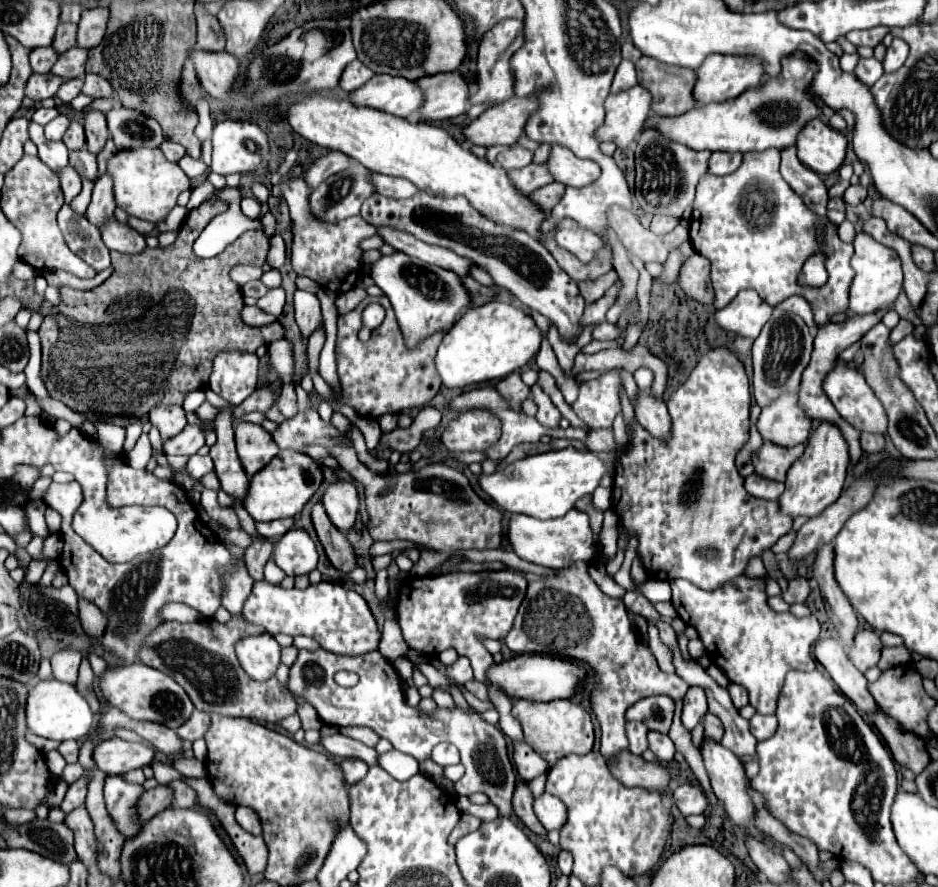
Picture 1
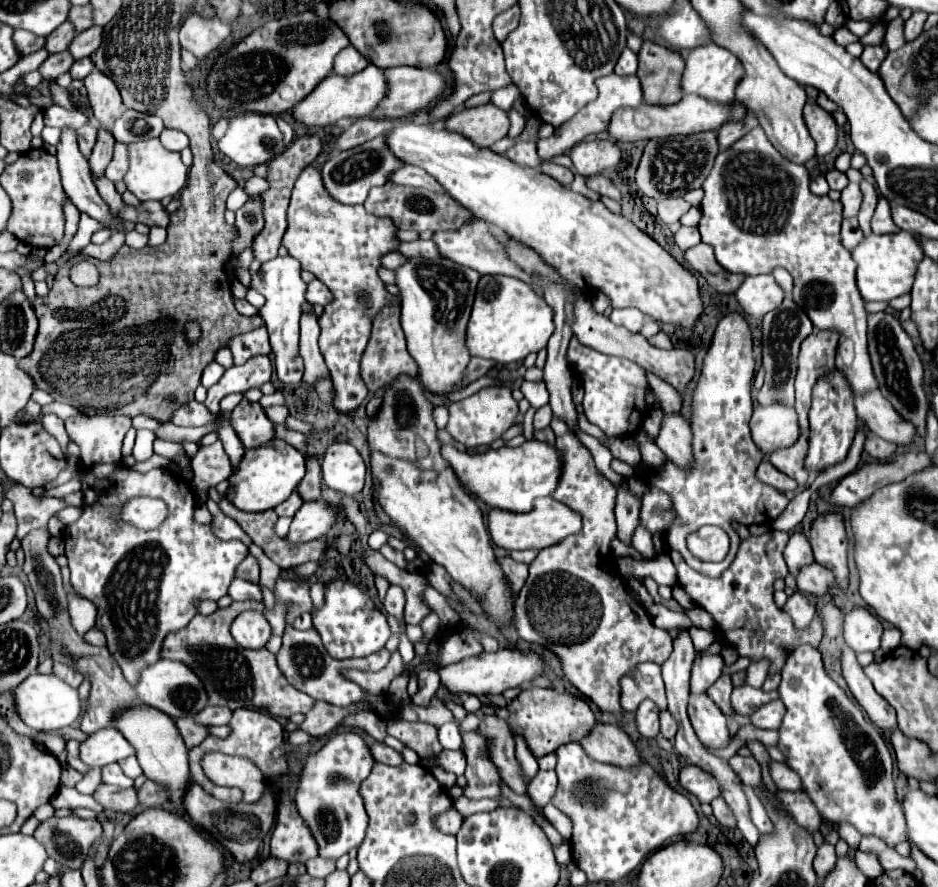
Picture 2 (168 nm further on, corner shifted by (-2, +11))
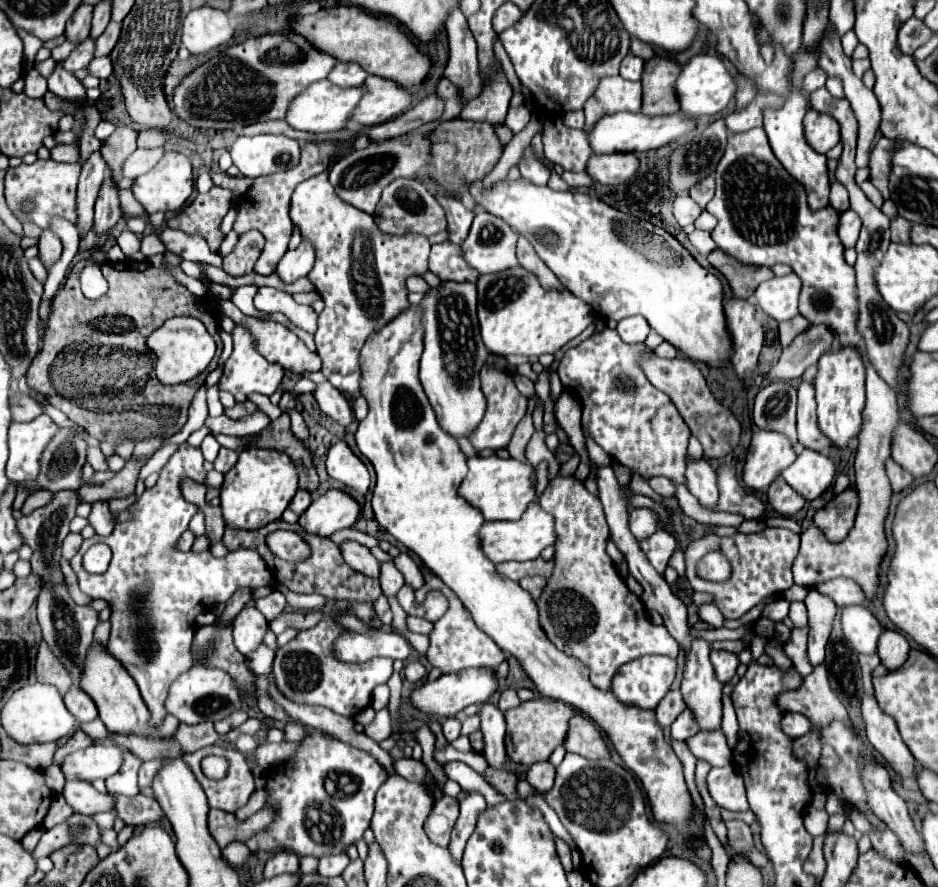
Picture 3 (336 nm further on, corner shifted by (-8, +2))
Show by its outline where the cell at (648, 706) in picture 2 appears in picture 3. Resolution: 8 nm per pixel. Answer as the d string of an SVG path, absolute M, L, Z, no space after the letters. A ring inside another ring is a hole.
M679 687L671 689L671 691L659 701L659 705L657 705L657 709L655 709L659 725L669 727L685 707L687 707L687 705L683 703L683 695L681 695Z

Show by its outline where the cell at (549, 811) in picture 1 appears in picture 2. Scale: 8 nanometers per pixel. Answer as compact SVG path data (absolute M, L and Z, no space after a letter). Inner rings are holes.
M539 770L537 776L531 780L527 794L531 796L537 808L543 808L551 804L555 792L557 792L557 774L553 770L547 770L547 772Z

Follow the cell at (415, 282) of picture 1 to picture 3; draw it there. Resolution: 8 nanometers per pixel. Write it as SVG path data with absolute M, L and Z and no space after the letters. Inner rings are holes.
M443 283L443 289L431 289L421 301L425 349L421 355L419 381L437 415L439 425L455 439L469 437L481 423L487 399L481 391L479 371L489 357L479 335L475 283Z

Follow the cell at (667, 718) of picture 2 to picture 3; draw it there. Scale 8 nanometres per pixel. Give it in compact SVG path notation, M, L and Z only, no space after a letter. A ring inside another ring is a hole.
M685 709L685 711L675 719L675 723L669 727L671 737L673 737L673 739L679 739L679 741L685 741L685 739L697 735L701 729L699 729L699 725L695 725L695 723L697 723L697 721L695 721L695 715L691 713L691 709Z

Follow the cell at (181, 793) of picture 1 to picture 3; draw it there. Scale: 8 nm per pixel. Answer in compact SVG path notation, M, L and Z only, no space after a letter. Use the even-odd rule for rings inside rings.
M109 793L111 797L113 797L113 811L115 811L115 815L125 823L125 825L147 825L147 823L157 823L161 817L163 817L163 811L161 811L161 807L159 807L159 803L157 801L153 801L153 799L149 799L149 797L145 797L145 795L135 795L135 797L123 797L123 795L113 795L113 793Z

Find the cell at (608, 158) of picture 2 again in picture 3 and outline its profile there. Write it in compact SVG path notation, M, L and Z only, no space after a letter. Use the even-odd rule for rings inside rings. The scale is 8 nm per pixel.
M633 153L593 155L587 161L587 173L603 185L625 183L639 169L639 159Z

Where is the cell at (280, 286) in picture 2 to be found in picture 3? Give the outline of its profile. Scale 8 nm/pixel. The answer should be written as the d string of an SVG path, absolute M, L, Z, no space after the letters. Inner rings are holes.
M301 241L297 249L289 249L277 265L277 273L285 283L305 277L315 265L315 247L311 241Z

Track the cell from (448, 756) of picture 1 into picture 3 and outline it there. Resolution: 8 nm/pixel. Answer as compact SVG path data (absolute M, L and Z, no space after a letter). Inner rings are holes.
M447 719L443 723L443 735L447 741L455 741L459 735L461 735L461 721L459 719Z

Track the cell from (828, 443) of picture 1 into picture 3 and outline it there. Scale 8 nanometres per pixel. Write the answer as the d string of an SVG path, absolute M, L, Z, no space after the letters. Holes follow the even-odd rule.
M839 347L829 349L819 357L815 375L815 399L823 435L831 439L833 447L845 449L849 439L857 437L861 429L861 411L865 407L865 361L859 349Z

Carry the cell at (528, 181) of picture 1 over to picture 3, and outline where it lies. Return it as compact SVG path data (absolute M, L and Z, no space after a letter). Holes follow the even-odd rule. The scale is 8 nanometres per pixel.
M603 77L595 93L587 99L585 111L585 131L589 131L601 117L619 111L639 113L641 109L641 83L627 81L623 77Z

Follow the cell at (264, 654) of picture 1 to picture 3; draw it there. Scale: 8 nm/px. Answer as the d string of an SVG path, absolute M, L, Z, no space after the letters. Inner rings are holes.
M253 605L243 607L233 621L235 647L243 655L257 649L257 645L263 641L263 635L267 631L267 627L269 627L267 619L263 617L263 613L257 607L253 607Z

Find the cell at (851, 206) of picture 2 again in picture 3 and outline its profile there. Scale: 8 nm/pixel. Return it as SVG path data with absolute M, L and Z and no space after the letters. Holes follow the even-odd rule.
M847 209L839 215L837 233L839 233L843 247L847 247L847 249L855 247L855 241L859 237L859 229L861 229L861 221L859 221L859 215L853 209Z

